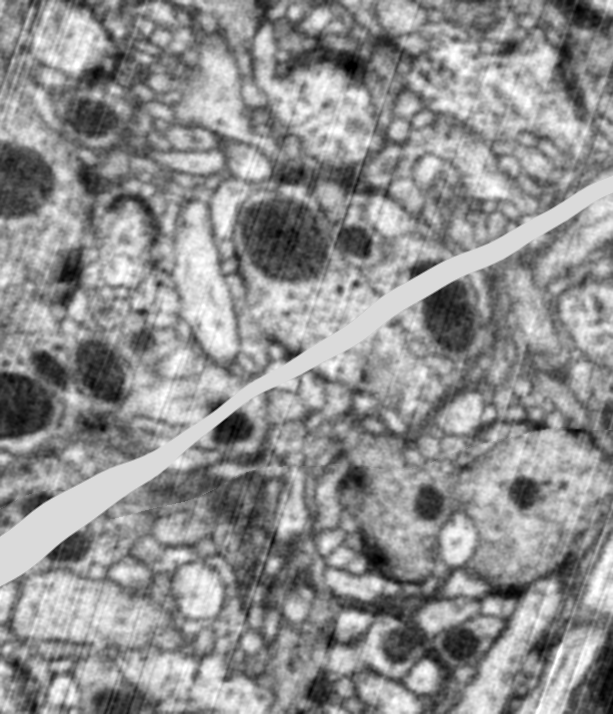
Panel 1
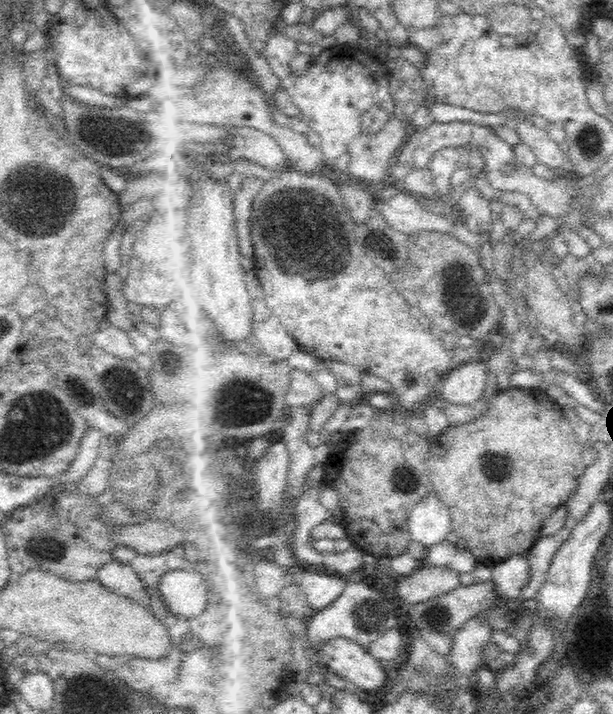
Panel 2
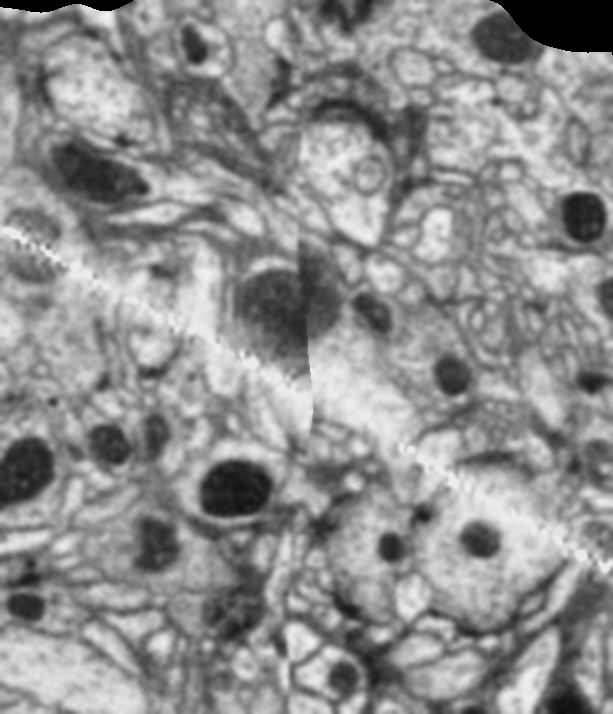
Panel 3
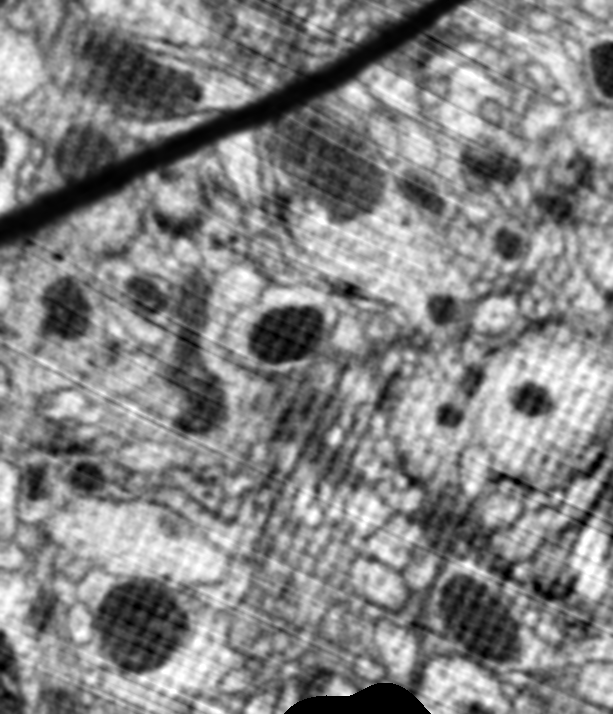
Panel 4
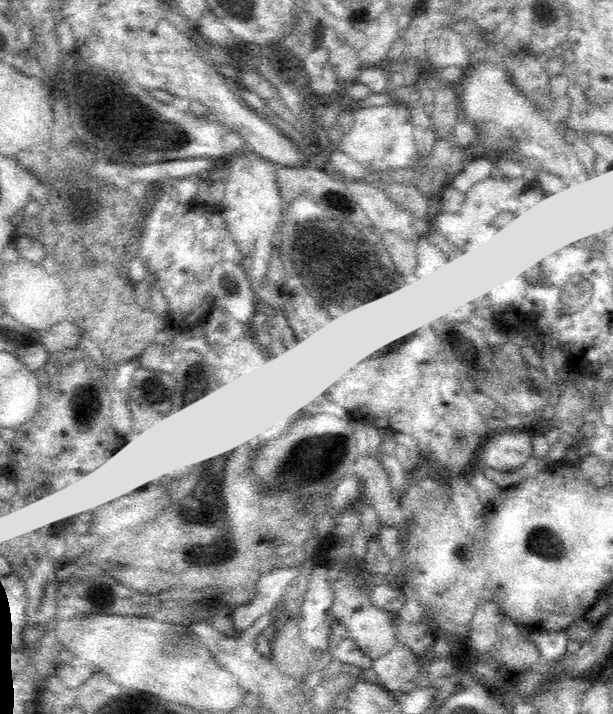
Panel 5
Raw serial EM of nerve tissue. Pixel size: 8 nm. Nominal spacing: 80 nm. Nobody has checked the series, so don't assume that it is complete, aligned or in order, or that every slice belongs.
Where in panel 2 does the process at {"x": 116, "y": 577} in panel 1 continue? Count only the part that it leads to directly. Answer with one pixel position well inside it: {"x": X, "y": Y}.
{"x": 120, "y": 578}

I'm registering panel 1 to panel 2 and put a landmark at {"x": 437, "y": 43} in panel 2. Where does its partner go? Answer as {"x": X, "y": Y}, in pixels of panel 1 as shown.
{"x": 416, "y": 46}

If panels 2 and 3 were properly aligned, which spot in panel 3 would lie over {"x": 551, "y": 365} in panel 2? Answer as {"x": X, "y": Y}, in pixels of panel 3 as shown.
{"x": 528, "y": 435}

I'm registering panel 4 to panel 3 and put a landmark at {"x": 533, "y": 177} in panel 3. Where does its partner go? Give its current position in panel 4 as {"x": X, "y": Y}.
{"x": 561, "y": 33}

